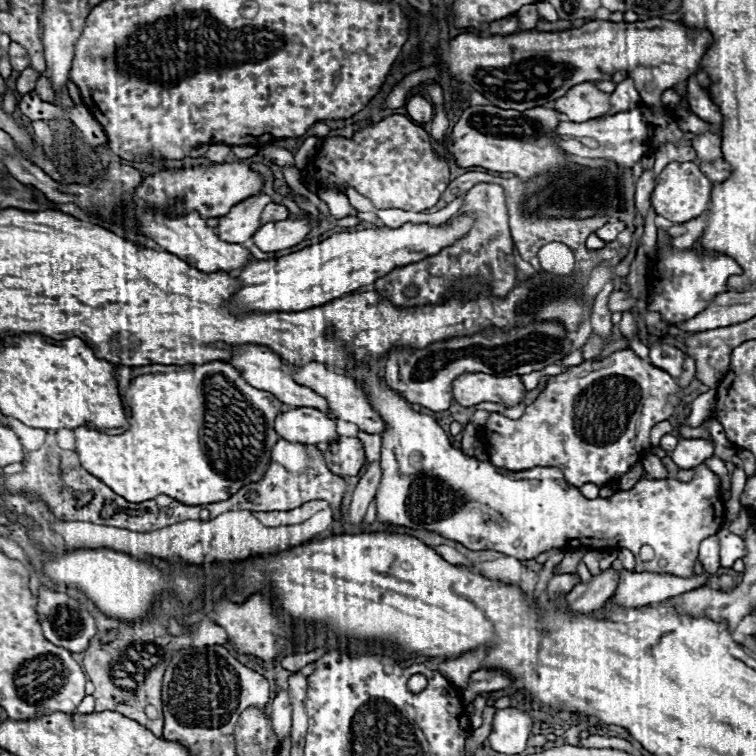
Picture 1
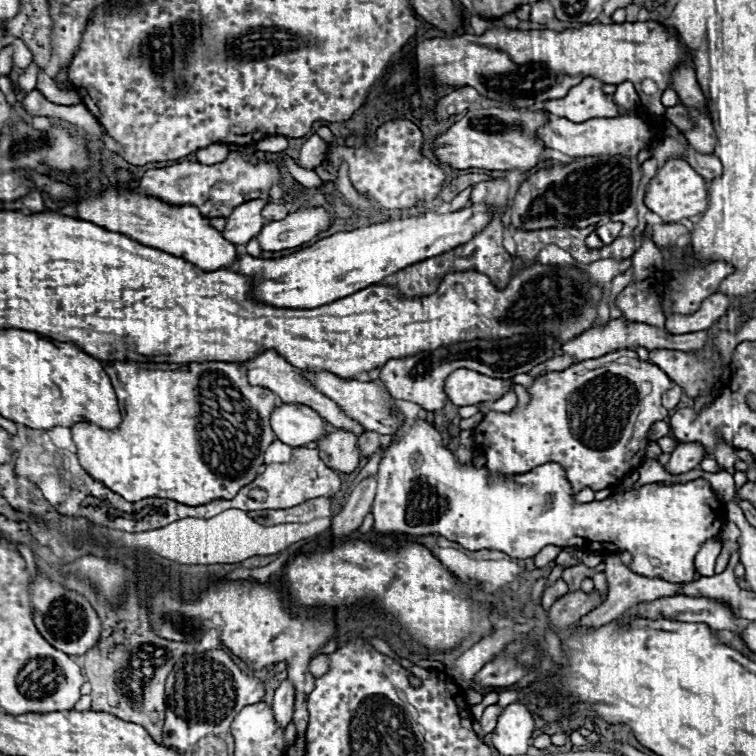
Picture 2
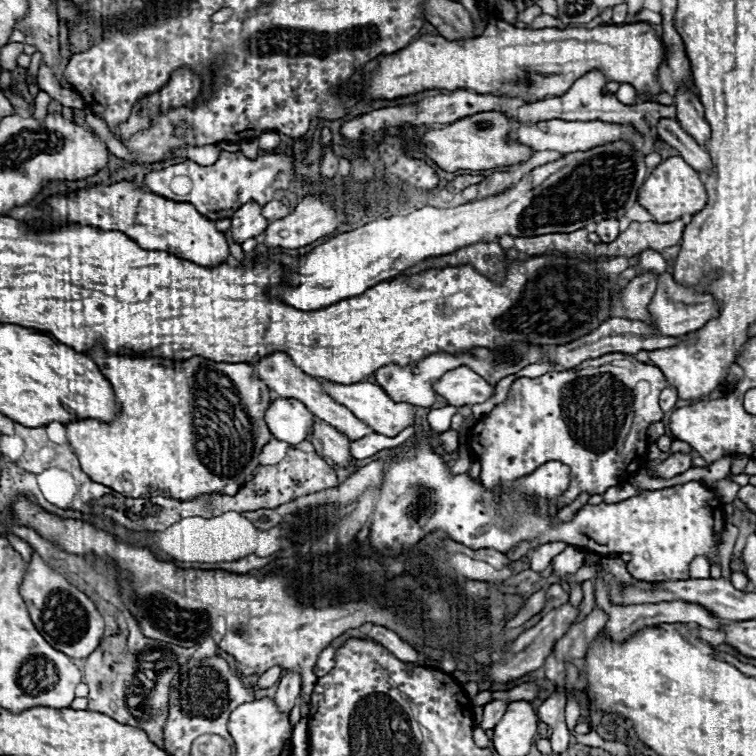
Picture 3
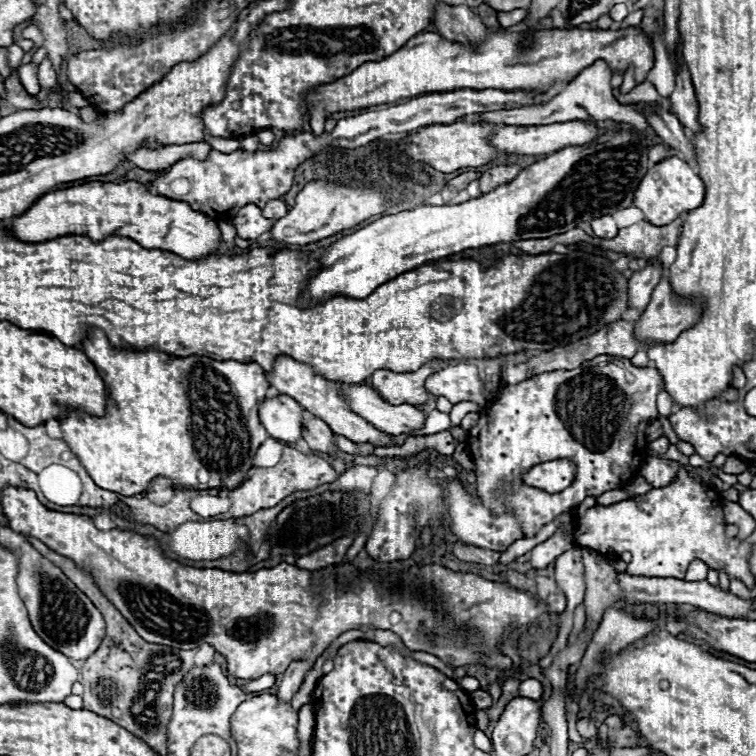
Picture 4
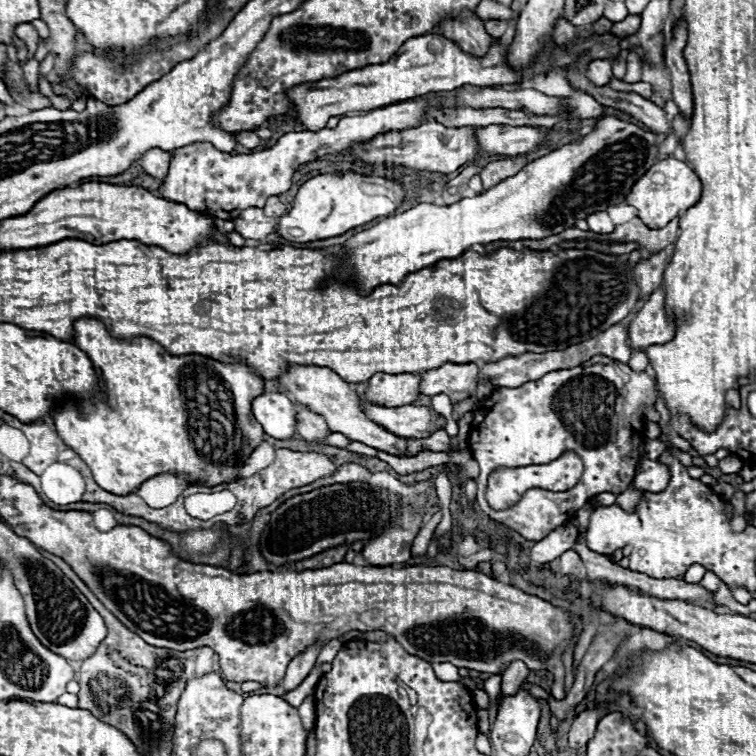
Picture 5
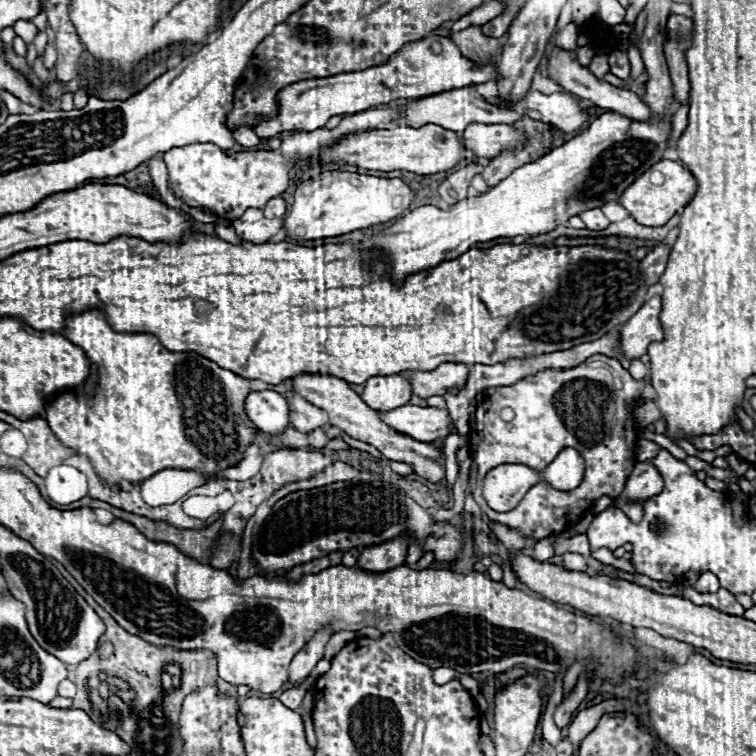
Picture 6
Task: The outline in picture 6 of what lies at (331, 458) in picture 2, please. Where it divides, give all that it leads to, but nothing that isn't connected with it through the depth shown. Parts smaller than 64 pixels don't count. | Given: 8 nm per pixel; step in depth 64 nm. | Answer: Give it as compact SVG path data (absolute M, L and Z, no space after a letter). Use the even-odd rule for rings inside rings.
M298 394L290 396L288 402L290 402L290 424L298 432L310 434L310 432L314 432L316 428L322 428L328 422L324 410L310 406L310 402L302 402L302 398L298 398Z

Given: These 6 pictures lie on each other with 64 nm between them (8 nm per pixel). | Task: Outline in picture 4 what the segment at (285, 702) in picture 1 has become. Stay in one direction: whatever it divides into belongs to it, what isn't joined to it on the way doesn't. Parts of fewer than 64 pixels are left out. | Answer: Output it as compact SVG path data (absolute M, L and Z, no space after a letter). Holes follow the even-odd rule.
M292 662L288 666L288 670L282 674L282 680L280 680L280 688L278 688L278 698L282 702L292 702L294 694L298 692L300 684L304 682L304 676L306 672L310 670L310 664L308 662Z

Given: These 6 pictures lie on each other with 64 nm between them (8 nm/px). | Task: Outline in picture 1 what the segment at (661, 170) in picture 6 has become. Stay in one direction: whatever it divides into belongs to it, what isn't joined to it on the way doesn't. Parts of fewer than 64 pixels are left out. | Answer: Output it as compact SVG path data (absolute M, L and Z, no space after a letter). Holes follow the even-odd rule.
M670 162L656 180L656 188L652 192L652 206L658 216L664 216L676 224L682 224L682 222L688 222L706 212L710 194L712 194L712 186L714 186L714 182L710 178L706 178L706 174L700 170L698 164Z

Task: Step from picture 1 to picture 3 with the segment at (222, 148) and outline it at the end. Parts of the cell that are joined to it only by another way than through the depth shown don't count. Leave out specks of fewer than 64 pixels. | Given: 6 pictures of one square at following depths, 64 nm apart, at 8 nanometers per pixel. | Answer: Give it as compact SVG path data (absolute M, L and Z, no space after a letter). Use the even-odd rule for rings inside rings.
M188 146L184 150L178 150L176 158L190 158L202 166L210 166L220 158L222 148L218 146Z

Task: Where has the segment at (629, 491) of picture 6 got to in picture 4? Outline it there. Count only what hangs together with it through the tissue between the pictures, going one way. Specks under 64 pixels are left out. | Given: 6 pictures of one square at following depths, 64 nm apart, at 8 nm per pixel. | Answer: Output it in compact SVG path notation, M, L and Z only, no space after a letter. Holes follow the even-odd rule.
M646 458L646 462L642 464L642 476L654 484L654 488L662 488L668 486L680 468L688 468L686 464L680 464L676 460L662 460L662 458Z

